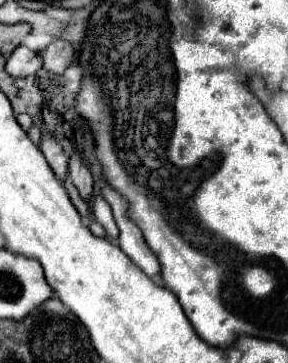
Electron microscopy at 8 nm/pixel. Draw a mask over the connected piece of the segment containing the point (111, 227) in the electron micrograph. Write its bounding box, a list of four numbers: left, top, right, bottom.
[92,198,118,240]

